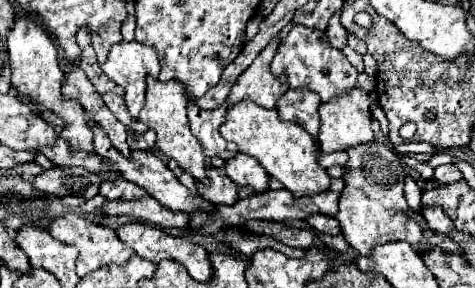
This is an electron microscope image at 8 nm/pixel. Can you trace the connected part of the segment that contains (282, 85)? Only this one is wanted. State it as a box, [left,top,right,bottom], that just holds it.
[228,36,288,108]

